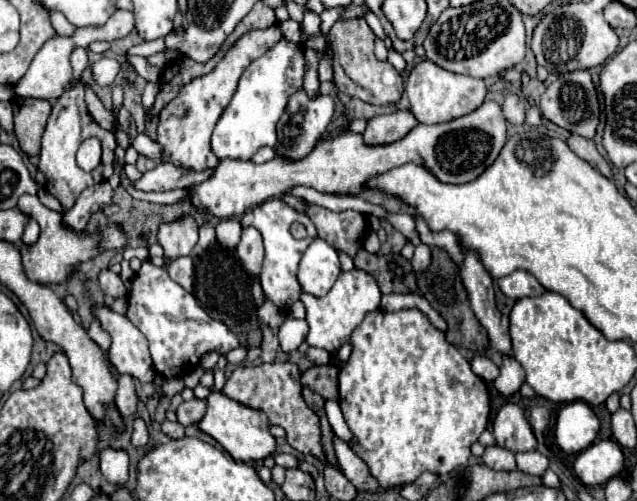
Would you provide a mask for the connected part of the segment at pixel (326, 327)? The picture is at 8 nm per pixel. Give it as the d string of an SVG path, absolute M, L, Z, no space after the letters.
M354 268L350 272L342 272L338 276L336 284L330 288L330 292L320 298L302 292L300 300L306 306L306 320L310 326L306 342L310 346L324 348L330 354L336 354L340 350L340 346L350 340L352 330L356 330L356 326L360 326L364 316L368 312L380 308L380 296L382 294L380 294L380 288L376 286L376 280L368 272L358 270L358 268Z

